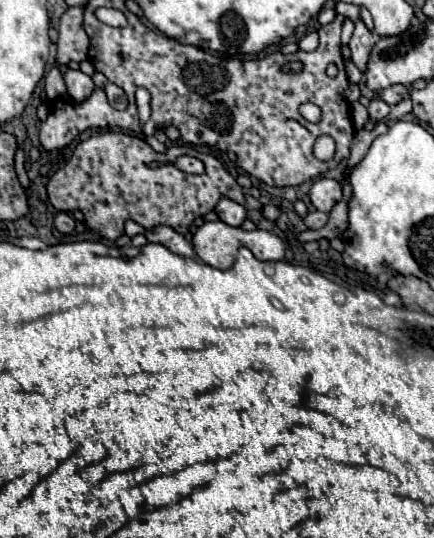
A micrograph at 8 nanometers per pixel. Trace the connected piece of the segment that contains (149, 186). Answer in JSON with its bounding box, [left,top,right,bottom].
[47,130,245,241]

